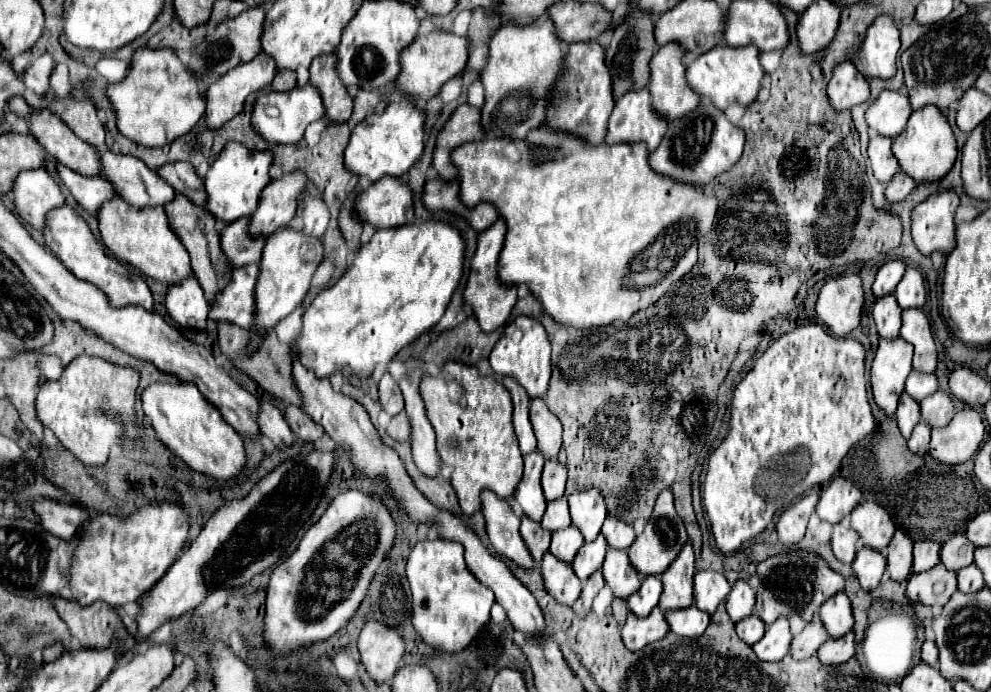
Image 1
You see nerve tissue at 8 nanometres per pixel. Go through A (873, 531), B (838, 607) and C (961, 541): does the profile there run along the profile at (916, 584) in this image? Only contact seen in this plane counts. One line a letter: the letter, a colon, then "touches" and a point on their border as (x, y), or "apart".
A: apart
B: apart
C: touches (947, 567)

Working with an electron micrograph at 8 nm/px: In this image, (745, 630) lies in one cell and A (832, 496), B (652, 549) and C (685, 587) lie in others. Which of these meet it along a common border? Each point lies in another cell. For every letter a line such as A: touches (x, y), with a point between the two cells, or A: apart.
A: apart
B: apart
C: apart

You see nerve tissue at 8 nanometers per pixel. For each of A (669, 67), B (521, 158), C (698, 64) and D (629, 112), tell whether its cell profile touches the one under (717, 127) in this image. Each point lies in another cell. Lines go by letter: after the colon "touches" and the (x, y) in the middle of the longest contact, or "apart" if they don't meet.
A: touches (685, 114)
B: touches (673, 178)
C: touches (714, 105)
D: touches (661, 138)

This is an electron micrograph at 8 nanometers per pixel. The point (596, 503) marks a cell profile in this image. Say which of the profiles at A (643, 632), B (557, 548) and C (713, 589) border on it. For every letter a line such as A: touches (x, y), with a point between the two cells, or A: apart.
A: apart
B: touches (580, 532)
C: apart

